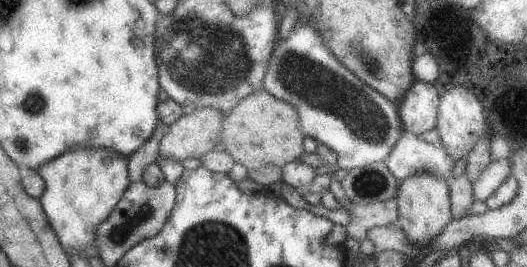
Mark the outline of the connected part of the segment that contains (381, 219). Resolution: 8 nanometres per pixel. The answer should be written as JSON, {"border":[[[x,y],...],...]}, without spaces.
{"border":[[[396,197],[380,203],[370,203],[370,205],[354,204],[347,210],[350,213],[347,235],[358,243],[363,241],[370,229],[394,225],[398,219]]]}

